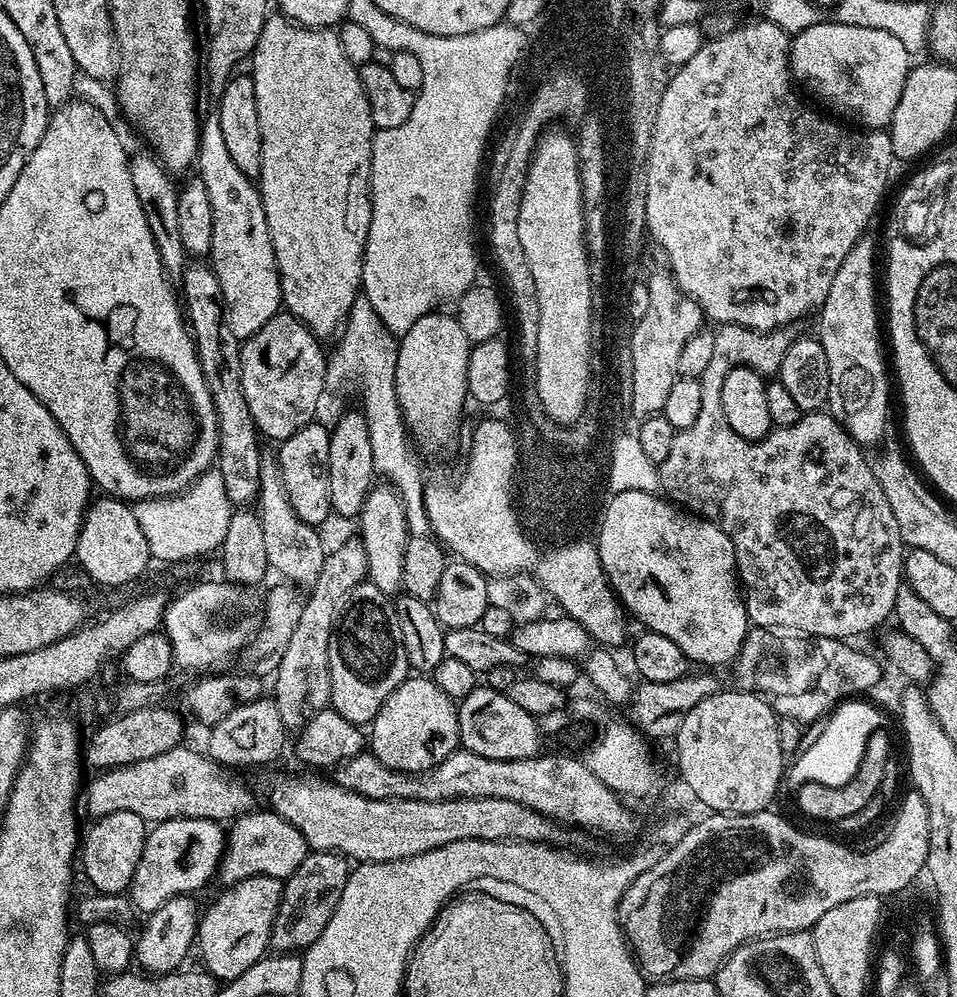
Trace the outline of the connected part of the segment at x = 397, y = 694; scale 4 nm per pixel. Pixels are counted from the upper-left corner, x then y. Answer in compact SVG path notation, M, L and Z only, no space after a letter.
M424 674L403 680L386 698L370 725L370 751L382 763L399 772L425 772L442 762L460 744L460 714L450 697Z

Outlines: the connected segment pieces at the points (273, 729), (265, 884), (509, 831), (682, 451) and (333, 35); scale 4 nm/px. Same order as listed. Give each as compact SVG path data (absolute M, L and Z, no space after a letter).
M261 698L234 709L222 722L211 725L208 736L207 755L221 766L232 764L268 764L284 752L285 713L275 699Z
M251 876L225 887L224 893L205 912L203 909L198 920L198 948L200 944L200 956L204 959L203 967L211 972L217 981L236 980L242 974L246 974L250 966L264 959L272 943L272 927L279 912L284 883L279 876Z
M323 775L280 776L272 784L271 811L286 818L302 834L309 849L314 852L336 852L356 862L381 864L391 860L405 860L442 846L450 842L463 840L498 840L501 842L548 842L553 838L553 821L538 814L522 802L510 802L506 798L466 798L465 800L375 800L357 792L346 790L331 779L323 780Z
M701 399L700 413L696 415L692 425L679 429L670 442L670 454L658 465L660 475L659 491L671 503L695 514L701 520L709 520L716 524L730 538L736 551L736 566L739 579L742 581L742 599L747 609L749 621L757 628L769 630L787 630L792 634L803 634L809 638L819 638L824 642L844 640L847 636L860 636L871 628L876 628L884 619L893 615L894 598L902 586L906 545L900 536L898 522L894 518L894 510L890 510L890 502L886 502L886 494L882 494L882 486L878 482L873 465L863 456L861 445L855 444L844 427L827 411L817 410L804 415L797 424L788 428L773 427L763 440L744 440L724 420L719 403Z
M283 14L269 15L258 38L256 48L250 57L250 75L254 82L258 98L258 120L262 126L262 154L260 155L260 171L258 187L260 197L266 210L266 222L270 226L270 238L276 255L276 265L280 271L280 289L282 304L287 311L296 316L318 338L332 336L345 327L345 321L351 314L357 296L361 295L364 282L364 251L372 225L372 107L366 98L366 90L362 86L362 78L357 65L346 58L346 50L342 50L339 35L331 27L306 28L295 23Z

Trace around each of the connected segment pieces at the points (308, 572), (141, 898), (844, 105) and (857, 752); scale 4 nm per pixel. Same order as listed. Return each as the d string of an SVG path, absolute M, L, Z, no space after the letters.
M265 475L260 482L260 495L258 497L258 515L260 525L266 534L266 556L269 565L281 572L281 577L287 578L293 585L311 585L322 570L326 551L319 538L317 529L311 524L302 522L296 516L292 504L288 501L288 494L283 483L275 475Z
M206 818L159 821L144 840L142 858L130 885L130 899L135 911L147 914L176 896L199 893L199 888L211 876L213 879L217 875L225 847L226 828L223 823Z
M821 22L791 37L788 67L820 100L837 108L844 116L857 120L868 130L884 130L894 118L902 86L910 71L910 54L894 34L870 30L870 26L846 26Z
M854 698L837 705L827 717L829 720L816 740L795 757L796 762L793 766L791 763L786 774L786 784L789 784L789 789L795 790L810 782L840 786L845 785L854 776L861 764L862 754L865 753L870 734L885 725L881 714L872 705L858 701L860 700Z

